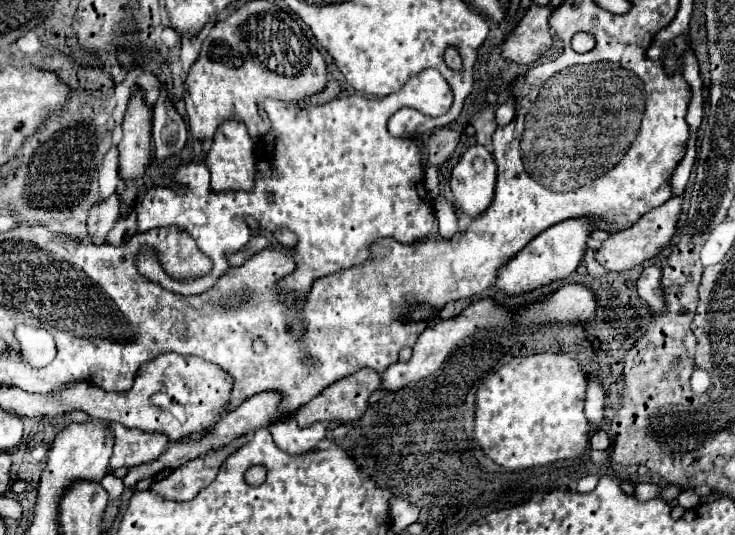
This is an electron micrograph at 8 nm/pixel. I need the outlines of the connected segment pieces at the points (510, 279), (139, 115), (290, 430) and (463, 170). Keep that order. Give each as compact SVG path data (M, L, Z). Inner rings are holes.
M566 220L566 222L560 222L552 228L548 228L548 232L542 232L540 236L536 236L536 240L532 240L532 244L526 244L522 248L522 252L512 256L512 260L508 260L498 270L496 288L502 290L506 296L518 296L524 292L532 292L540 286L546 286L554 280L562 280L562 278L570 276L584 258L586 240L592 230L594 230L592 224L588 224L584 220Z
M134 92L128 100L126 106L126 116L124 116L124 124L122 124L122 142L118 144L120 150L120 178L124 180L132 180L144 174L146 164L150 160L152 154L152 142L150 142L150 132L152 132L152 110L150 104L146 104L146 92Z
M284 418L280 422L274 422L268 426L268 430L270 430L276 446L294 456L314 450L316 444L320 440L324 440L324 436L326 436L324 424L316 422L312 426L300 428L294 418Z
M470 146L454 166L450 186L456 196L456 206L470 218L480 216L488 208L496 188L496 164L484 146ZM482 158L484 168L474 170L474 160Z

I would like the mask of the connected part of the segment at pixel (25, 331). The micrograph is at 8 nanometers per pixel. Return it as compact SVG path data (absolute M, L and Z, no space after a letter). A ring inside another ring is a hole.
M16 326L16 340L22 354L22 360L34 368L42 368L56 358L57 348L54 338L32 326Z

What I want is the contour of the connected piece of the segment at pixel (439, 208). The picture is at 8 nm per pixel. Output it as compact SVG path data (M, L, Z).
M438 196L434 200L434 214L438 218L438 226L440 226L440 238L450 238L452 234L458 232L458 218L456 218L456 210L454 206L444 200L442 196Z

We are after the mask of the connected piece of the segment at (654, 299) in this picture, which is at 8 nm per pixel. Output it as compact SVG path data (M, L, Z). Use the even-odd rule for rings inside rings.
M656 266L646 268L636 286L638 286L640 298L648 304L650 310L664 312L666 300L662 300L664 294L662 294L662 272L660 272L660 268L656 268Z

